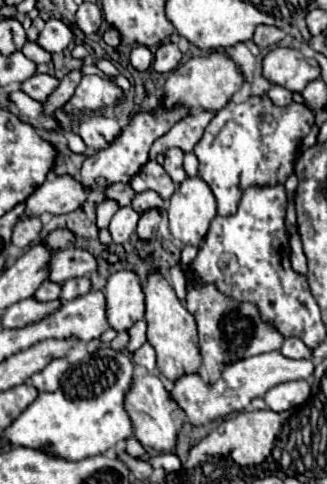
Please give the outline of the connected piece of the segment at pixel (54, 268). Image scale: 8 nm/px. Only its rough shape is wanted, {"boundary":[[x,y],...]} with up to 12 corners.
{"boundary":[[82,248],[56,250],[48,262],[48,278],[88,276],[96,260]]}

